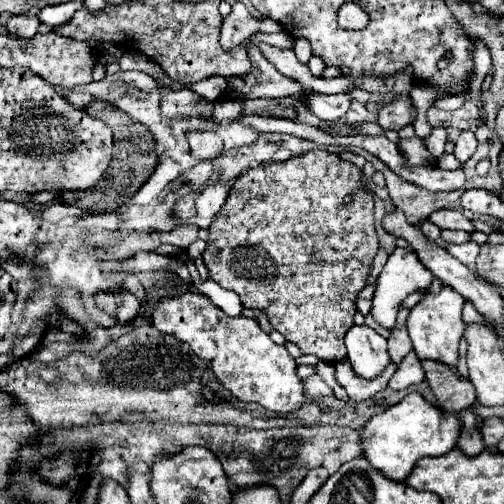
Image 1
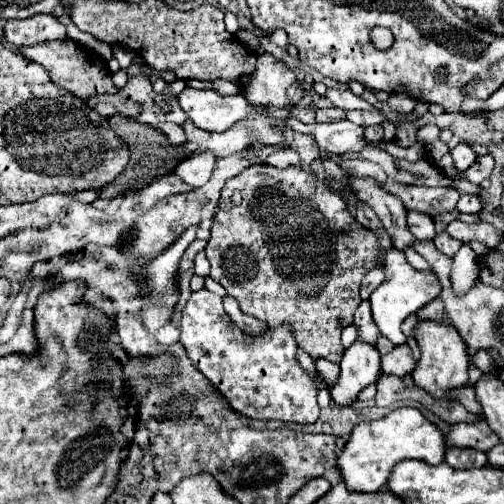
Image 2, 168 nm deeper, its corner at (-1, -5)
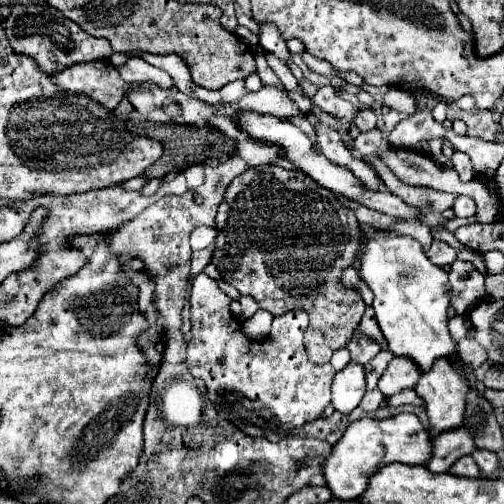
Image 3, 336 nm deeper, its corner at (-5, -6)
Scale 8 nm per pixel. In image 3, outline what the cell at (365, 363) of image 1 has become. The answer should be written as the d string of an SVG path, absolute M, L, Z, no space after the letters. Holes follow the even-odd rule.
M347 364L341 372L335 374L333 380L333 408L341 414L349 414L355 410L365 394L365 370L363 366Z

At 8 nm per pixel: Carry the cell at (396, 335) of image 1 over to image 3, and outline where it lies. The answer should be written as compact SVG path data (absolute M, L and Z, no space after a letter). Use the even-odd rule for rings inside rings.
M393 358L379 380L379 390L383 396L393 396L405 388L415 388L419 382L419 372L409 358Z

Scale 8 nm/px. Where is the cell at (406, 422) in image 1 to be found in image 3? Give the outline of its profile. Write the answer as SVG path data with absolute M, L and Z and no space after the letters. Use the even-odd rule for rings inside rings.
M405 412L385 420L373 420L373 418L355 420L347 426L345 434L333 446L331 456L327 456L323 462L323 476L327 488L339 500L357 500L359 494L365 492L369 478L381 466L387 466L391 462L409 466L425 464L429 460L429 446L431 438L415 414Z

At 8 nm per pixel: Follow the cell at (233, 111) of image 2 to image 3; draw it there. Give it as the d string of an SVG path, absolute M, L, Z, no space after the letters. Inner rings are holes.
M143 58L127 60L119 68L119 74L121 74L121 78L125 82L147 82L147 80L151 80L151 82L159 84L161 88L171 88L173 86L173 80L171 80L171 76L167 72L147 64Z

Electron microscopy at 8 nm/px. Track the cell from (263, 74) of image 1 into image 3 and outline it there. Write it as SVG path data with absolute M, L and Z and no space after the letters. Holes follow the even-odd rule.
M365 108L365 110L359 110L357 116L355 116L355 126L361 130L361 132L369 132L377 126L377 114L371 110L371 108Z

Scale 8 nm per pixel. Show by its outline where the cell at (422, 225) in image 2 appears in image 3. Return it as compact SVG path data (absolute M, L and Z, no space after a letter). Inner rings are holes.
M239 110L237 112L237 120L239 120L239 128L243 132L249 134L249 138L253 140L261 140L261 142L271 142L273 146L281 148L283 150L283 156L297 168L297 170L303 170L307 176L311 176L317 184L321 184L323 188L335 192L335 194L341 194L345 196L347 200L353 200L365 208L371 208L375 212L383 212L383 214L391 214L391 216L399 216L399 218L405 218L405 220L419 220L419 210L413 210L409 208L405 202L401 202L401 198L389 194L387 190L383 192L375 192L375 190L369 190L365 188L349 168L345 166L337 166L335 162L331 162L329 158L325 158L321 152L315 150L313 142L309 140L309 136L297 128L295 124L291 124L289 120L283 120L283 118L277 118L273 114L259 114L259 112L253 112L253 110Z

